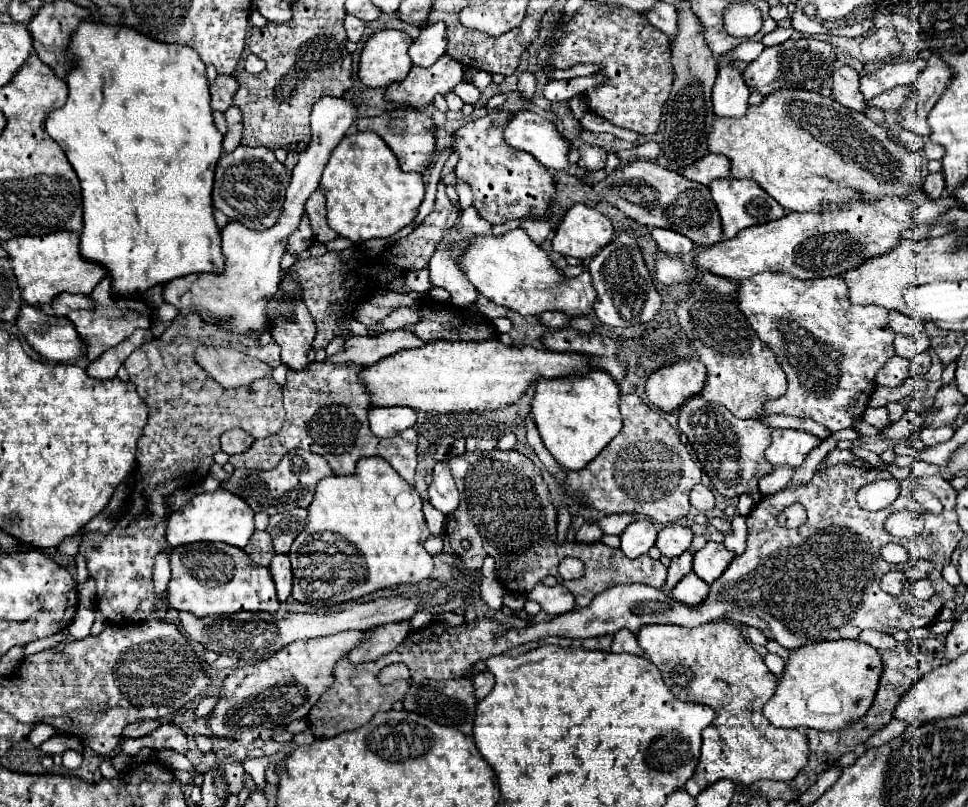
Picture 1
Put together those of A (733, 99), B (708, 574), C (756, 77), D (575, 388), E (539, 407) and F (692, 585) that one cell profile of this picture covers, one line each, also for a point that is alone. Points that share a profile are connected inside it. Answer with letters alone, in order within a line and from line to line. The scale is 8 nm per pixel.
A
B
C
D E
F

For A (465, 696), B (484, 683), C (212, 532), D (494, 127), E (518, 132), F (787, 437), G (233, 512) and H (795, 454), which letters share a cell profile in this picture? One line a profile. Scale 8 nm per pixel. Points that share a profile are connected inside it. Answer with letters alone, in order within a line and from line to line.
A
B
C G
D
E
F H

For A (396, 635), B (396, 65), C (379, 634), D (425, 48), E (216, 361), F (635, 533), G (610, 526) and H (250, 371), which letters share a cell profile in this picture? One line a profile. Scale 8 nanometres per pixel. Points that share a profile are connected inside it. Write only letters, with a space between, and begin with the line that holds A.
A C
B
D
E H
F
G

